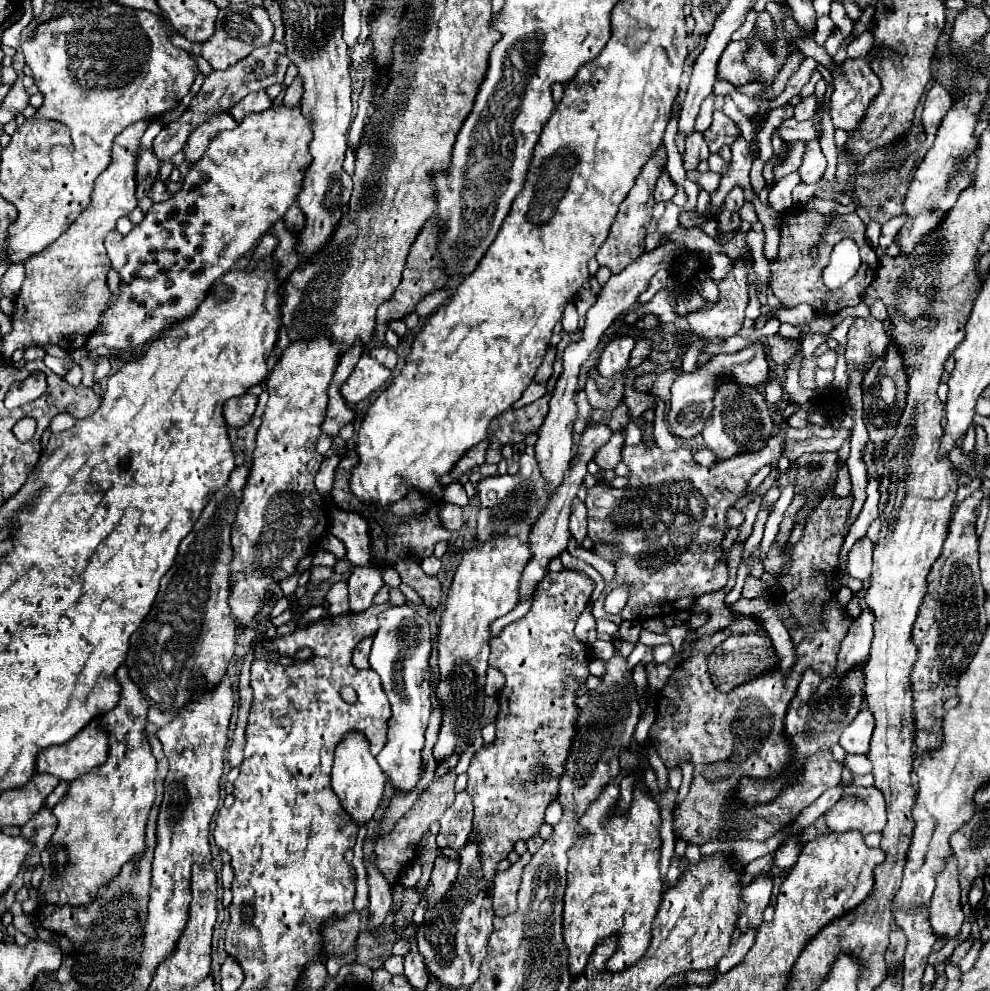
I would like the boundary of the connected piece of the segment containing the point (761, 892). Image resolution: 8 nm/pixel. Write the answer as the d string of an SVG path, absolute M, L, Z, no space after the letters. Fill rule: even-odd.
M759 875L759 879L755 879L751 885L747 885L743 889L743 901L745 901L746 915L749 918L750 928L758 928L763 921L763 911L771 901L771 877L767 875ZM767 887L767 889L763 889Z

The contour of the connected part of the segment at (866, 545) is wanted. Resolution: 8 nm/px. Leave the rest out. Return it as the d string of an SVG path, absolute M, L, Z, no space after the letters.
M865 537L851 547L845 565L849 577L865 581L871 575L871 551L873 551L873 543L865 541Z

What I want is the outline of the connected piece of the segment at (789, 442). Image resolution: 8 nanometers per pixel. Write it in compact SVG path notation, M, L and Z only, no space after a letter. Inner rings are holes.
M807 425L801 431L787 426L771 435L767 445L759 451L739 453L711 467L699 465L685 447L665 453L659 447L649 447L645 437L641 437L637 445L625 445L623 463L629 467L629 483L623 489L591 487L587 489L585 499L591 541L619 545L625 555L621 563L613 563L615 577L593 607L595 619L609 619L617 625L627 619L657 619L687 611L701 595L723 589L729 579L727 565L721 561L721 539L727 531L725 513L743 495L749 479L763 465L771 465L771 459L783 457L783 453L787 453L789 461L795 461L803 453L837 451L847 439L851 439L851 431L835 429L831 425ZM645 529L657 529L655 541L651 541L651 537L649 541L645 539ZM619 581L631 585L631 595L625 611L609 615L603 609L603 601Z

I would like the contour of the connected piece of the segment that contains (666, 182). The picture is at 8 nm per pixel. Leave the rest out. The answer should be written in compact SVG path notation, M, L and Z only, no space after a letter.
M663 173L663 175L659 177L659 181L657 181L657 187L655 187L653 197L655 197L657 203L659 203L659 201L669 201L669 199L675 195L675 191L677 191L677 189L675 189L669 173Z

